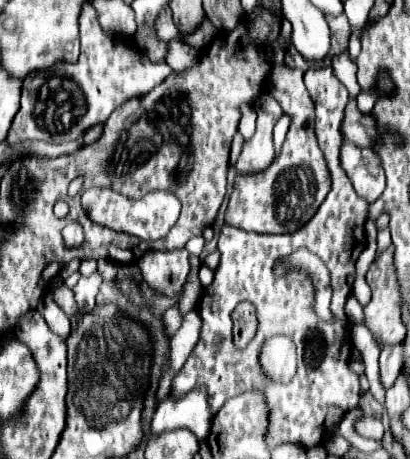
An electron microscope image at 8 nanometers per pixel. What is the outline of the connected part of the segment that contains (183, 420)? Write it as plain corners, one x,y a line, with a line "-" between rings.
195,387
183,397
167,397
163,399
151,419
151,433
165,433
181,427
191,427
195,423
195,437
199,443
205,443
209,435
213,413
207,405
207,391
203,387

